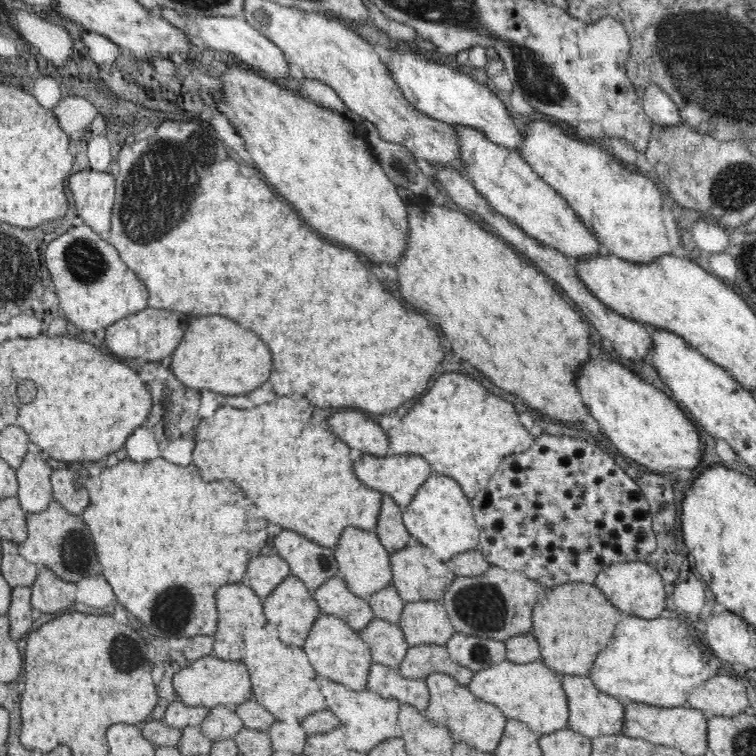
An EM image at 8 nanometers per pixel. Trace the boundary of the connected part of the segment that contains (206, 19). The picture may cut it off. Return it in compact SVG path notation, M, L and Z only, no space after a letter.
M162 8L161 16L176 28L184 30L188 38L193 39L198 44L208 45L214 51L229 52L234 55L235 60L240 60L248 64L252 70L270 80L288 80L288 63L285 54L276 47L272 40L268 40L261 32L252 28L245 21L243 15L235 17L227 16L192 16L172 10Z

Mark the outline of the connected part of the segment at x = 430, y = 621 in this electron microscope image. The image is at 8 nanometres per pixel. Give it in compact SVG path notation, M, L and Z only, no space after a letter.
M441 601L405 602L397 624L409 646L445 646L455 632Z

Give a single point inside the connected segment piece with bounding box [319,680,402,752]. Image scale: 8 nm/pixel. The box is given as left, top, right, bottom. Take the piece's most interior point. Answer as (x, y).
(370, 719)

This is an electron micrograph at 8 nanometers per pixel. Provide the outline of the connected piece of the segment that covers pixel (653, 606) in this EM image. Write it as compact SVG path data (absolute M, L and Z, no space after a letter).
M650 561L616 562L596 576L594 585L598 587L612 604L623 613L652 620L660 618L664 609L672 607L664 591L664 581Z

